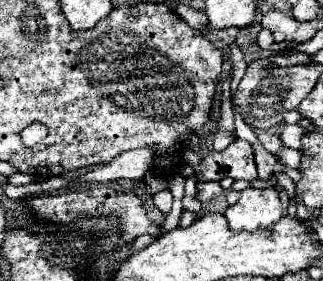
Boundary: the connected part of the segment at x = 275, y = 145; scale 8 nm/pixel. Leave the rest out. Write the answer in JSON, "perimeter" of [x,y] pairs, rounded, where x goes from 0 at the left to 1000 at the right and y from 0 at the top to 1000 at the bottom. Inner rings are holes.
{"perimeter":[[[817,470],[817,477],[799,477],[799,498],[811,505],[811,520],[817,520],[830,541],[842,541],[848,555],[861,555],[861,534],[867,534],[867,520],[873,520],[861,477],[830,477],[830,470]]]}

